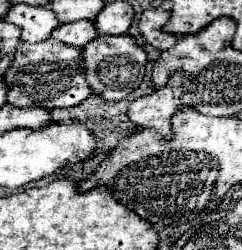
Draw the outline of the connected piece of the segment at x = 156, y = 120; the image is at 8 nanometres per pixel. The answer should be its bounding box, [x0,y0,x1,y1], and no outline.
[128,71,182,135]

